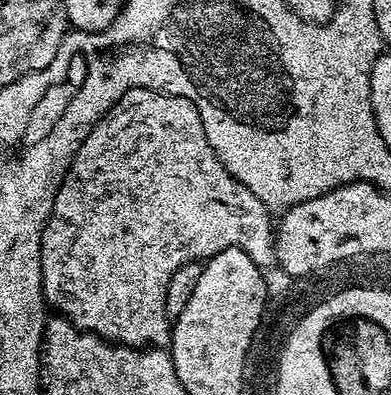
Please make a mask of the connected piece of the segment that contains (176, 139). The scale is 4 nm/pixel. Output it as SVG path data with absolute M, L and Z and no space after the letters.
M128 90L123 99L103 115L103 119L89 132L89 136L85 136L53 200L51 215L47 217L41 236L43 300L50 309L51 306L55 309L52 311L56 315L68 318L81 332L96 334L99 338L120 346L163 348L170 343L173 329L172 319L166 314L166 288L169 287L173 272L186 262L209 259L230 246L241 248L241 252L245 252L245 256L249 256L249 260L253 260L253 264L260 268L274 267L275 230L272 211L261 204L261 200L257 200L257 196L253 196L253 192L249 192L245 184L238 182L227 171L225 164L221 164L221 160L215 155L215 149L209 144L201 116L192 102L172 94L163 94L160 90Z

